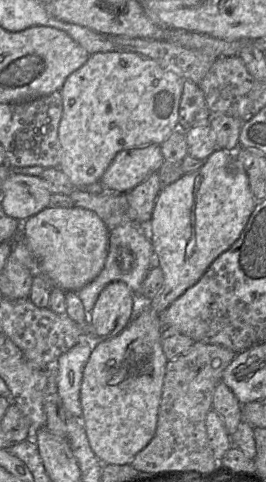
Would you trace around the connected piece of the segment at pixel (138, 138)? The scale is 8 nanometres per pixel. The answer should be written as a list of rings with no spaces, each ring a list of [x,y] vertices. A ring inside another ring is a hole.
[[[109,51],[91,54],[88,60],[79,69],[71,73],[65,80],[60,92],[62,95],[62,116],[58,127],[58,139],[60,143],[60,163],[58,168],[67,175],[77,189],[100,182],[103,174],[113,161],[114,157],[122,150],[145,147],[148,145],[161,145],[178,128],[178,114],[180,100],[185,80],[174,72],[161,66],[156,61],[129,51]]]

